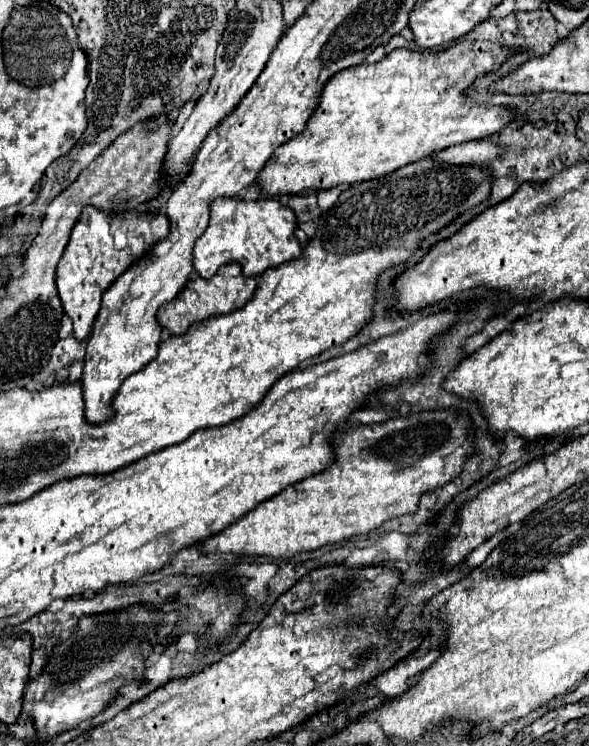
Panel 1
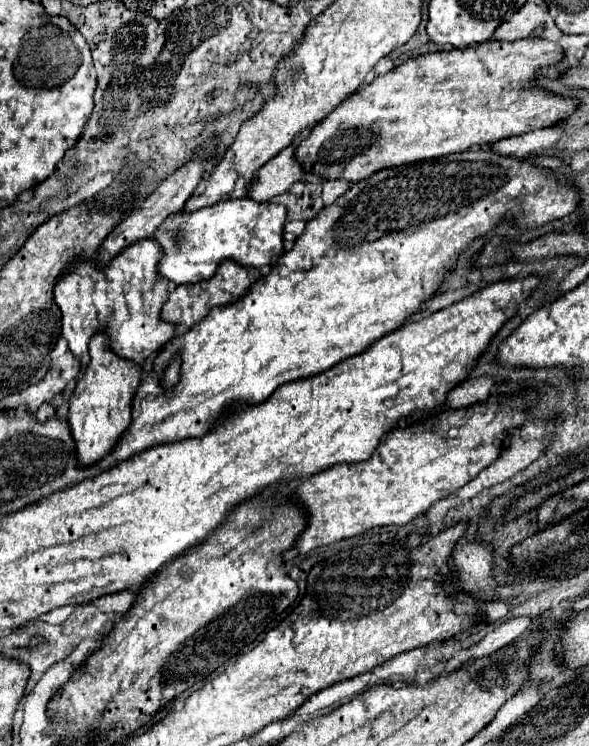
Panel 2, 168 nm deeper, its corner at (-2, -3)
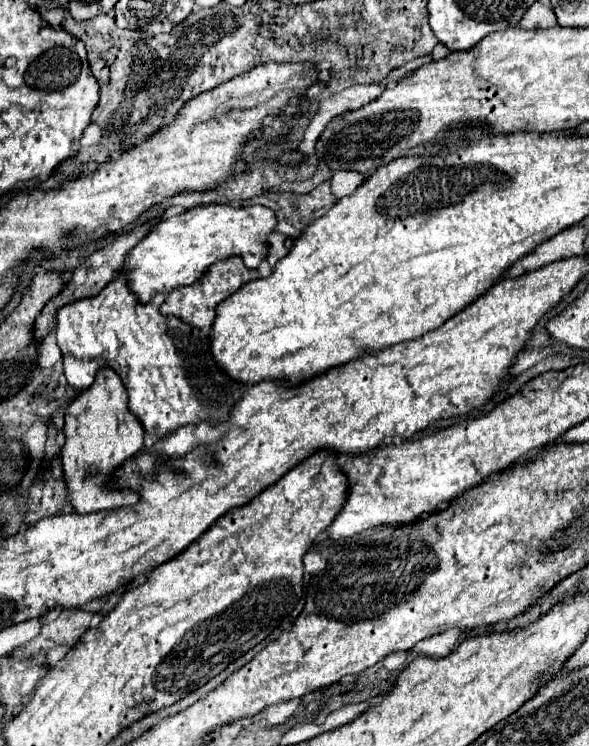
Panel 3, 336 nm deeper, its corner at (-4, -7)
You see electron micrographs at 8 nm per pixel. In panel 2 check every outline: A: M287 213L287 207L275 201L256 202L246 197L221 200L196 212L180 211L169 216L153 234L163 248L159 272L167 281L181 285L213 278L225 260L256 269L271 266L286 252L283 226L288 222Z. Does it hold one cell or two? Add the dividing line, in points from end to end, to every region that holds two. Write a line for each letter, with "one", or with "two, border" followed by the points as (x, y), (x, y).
A: one

